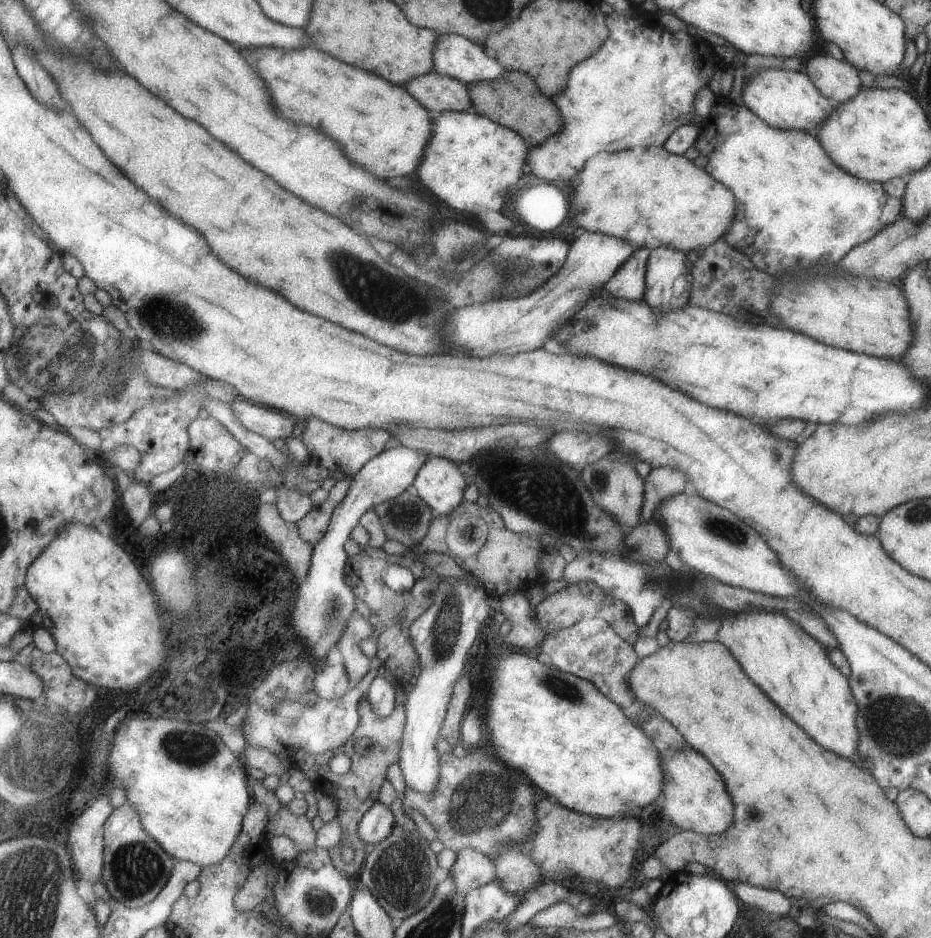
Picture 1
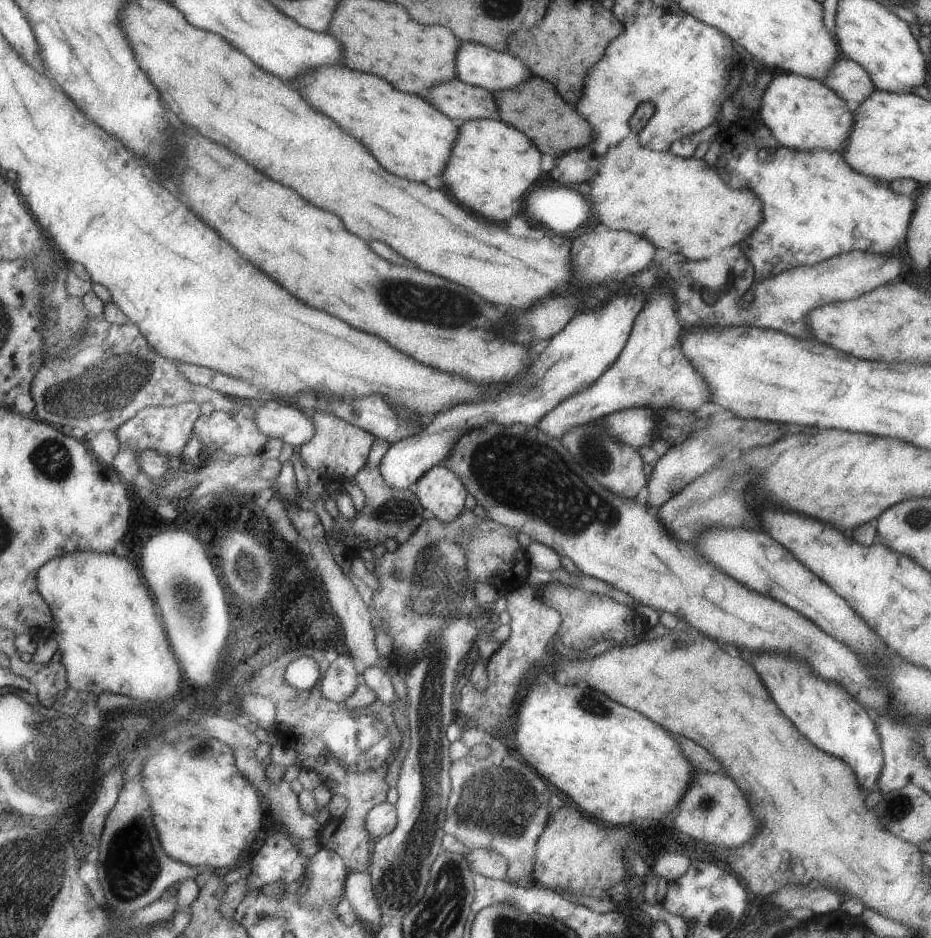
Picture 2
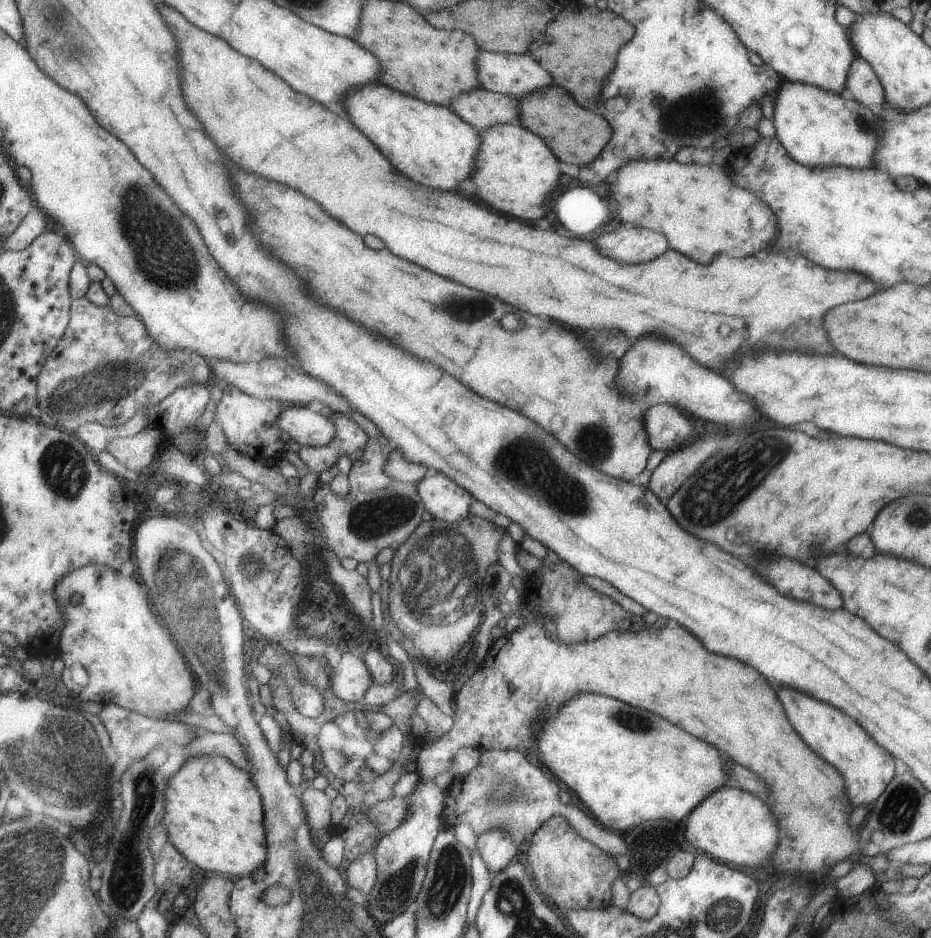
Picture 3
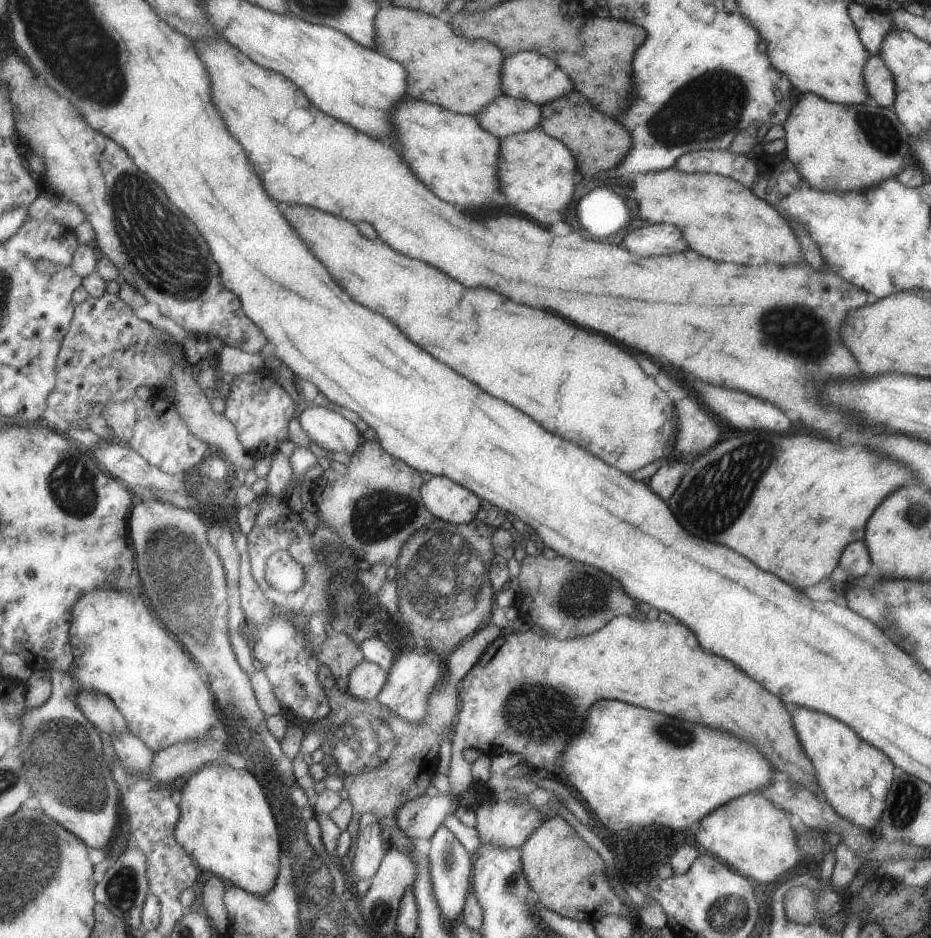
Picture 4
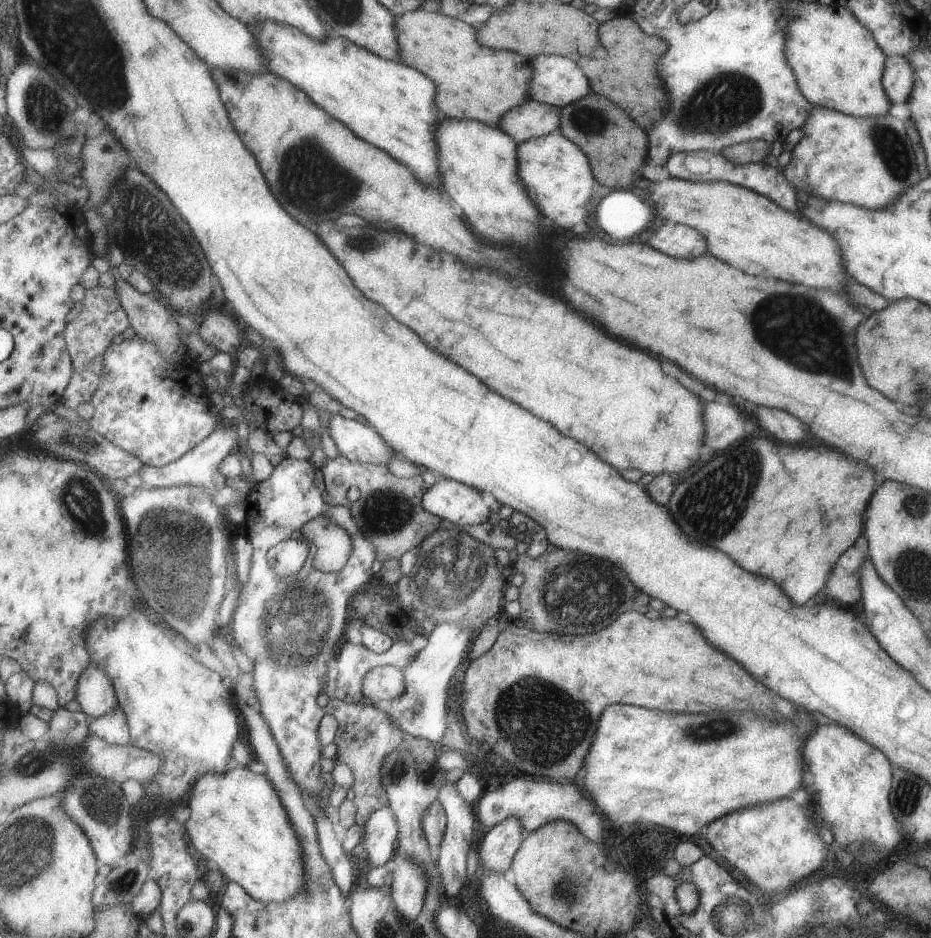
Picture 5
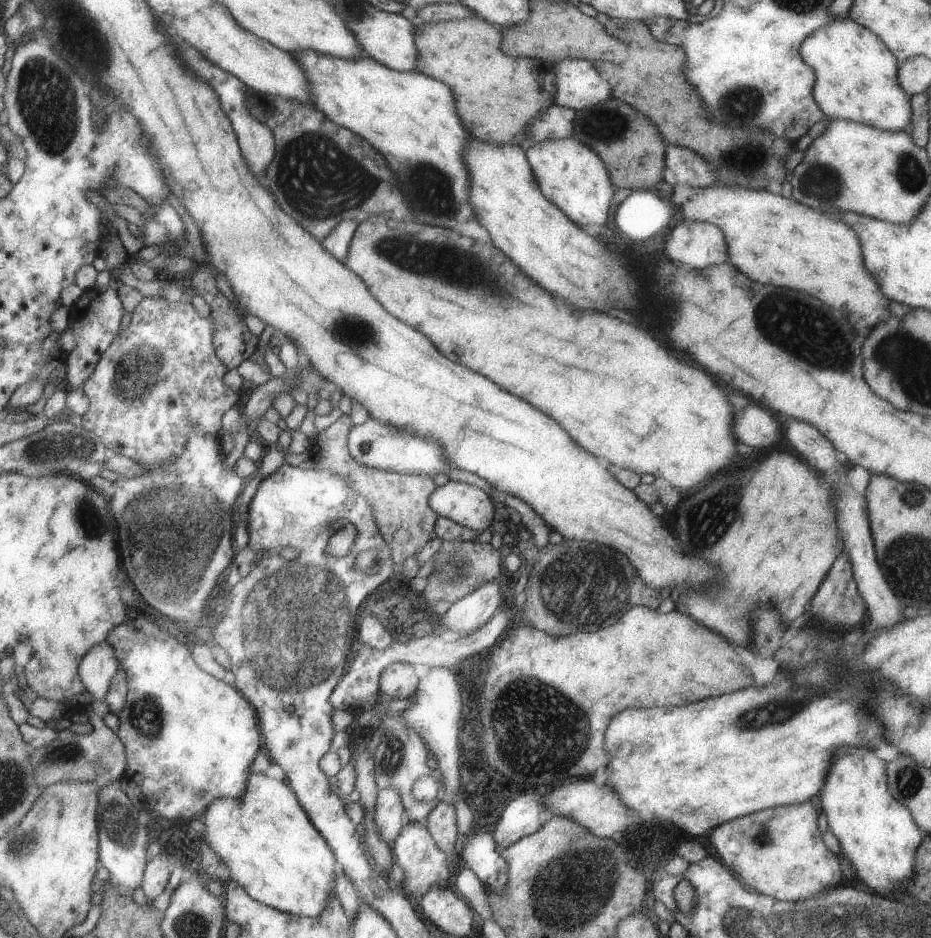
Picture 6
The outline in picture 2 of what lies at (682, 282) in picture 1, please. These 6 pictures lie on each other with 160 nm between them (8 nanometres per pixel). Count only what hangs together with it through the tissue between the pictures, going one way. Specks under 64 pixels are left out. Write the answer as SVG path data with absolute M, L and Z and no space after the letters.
M655 285L639 310L639 314L635 317L635 324L633 324L633 330L625 342L625 348L621 350L621 354L613 362L613 366L609 370L604 370L593 384L585 387L585 390L581 390L571 398L567 398L565 402L561 402L559 406L555 407L555 410L546 414L535 428L541 430L543 434L553 436L553 438L563 438L575 427L591 423L606 414L631 408L633 402L635 402L635 406L649 406L653 402L653 408L661 408L661 406L664 409L685 408L689 412L699 410L699 406L711 408L711 403L707 402L710 395L708 386L705 386L705 382L693 370L692 364L681 354L679 332L681 332L681 324L679 324L677 312L675 312L675 300L673 300L671 290L667 288L667 285Z

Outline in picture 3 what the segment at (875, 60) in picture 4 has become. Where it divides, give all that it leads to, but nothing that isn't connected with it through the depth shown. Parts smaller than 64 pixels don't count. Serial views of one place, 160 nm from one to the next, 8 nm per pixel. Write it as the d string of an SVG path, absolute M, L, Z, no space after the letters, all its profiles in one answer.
M855 56L847 67L844 87L851 98L863 106L878 109L884 103L884 92L873 69L861 57Z

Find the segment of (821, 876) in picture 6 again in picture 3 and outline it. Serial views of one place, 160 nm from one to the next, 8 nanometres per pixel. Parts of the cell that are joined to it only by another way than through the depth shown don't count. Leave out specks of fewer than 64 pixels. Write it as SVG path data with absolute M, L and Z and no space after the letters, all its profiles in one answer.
M725 784L712 790L687 816L685 838L689 844L715 860L743 868L755 868L763 860L768 864L773 846L777 848L777 828L769 808L759 796Z

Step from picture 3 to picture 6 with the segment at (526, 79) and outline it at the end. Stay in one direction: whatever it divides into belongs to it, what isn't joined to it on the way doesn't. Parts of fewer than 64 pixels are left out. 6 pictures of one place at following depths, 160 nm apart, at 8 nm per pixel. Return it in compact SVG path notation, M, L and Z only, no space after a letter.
M565 59L555 63L557 83L555 103L583 110L613 96L609 83L587 59Z

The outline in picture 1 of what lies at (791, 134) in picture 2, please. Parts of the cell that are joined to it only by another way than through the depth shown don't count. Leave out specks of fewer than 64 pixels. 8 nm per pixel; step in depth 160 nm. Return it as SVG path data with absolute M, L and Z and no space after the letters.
M761 69L744 80L740 89L743 104L763 122L778 129L795 129L813 133L814 128L835 108L838 102L825 98L799 71Z

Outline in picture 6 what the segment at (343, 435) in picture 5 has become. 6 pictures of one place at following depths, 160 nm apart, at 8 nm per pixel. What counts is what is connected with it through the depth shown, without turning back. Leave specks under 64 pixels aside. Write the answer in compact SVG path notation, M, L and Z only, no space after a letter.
M373 417L368 418L360 425L353 425L353 428L349 431L348 445L351 456L355 458L359 464L364 464L374 469L383 469L404 475L424 474L433 477L435 474L442 473L444 470L456 468L451 467L450 463L446 461L442 447L435 441L424 439L417 435L409 435L402 430L396 429L394 426L379 422L379 419L374 419Z

